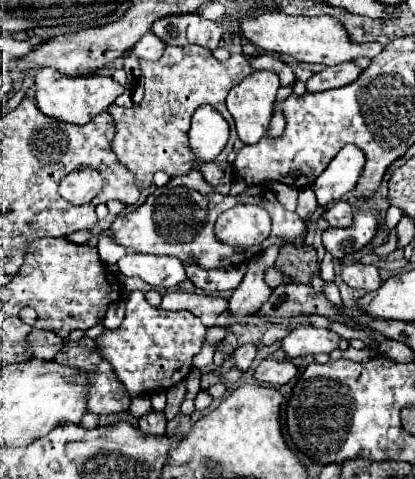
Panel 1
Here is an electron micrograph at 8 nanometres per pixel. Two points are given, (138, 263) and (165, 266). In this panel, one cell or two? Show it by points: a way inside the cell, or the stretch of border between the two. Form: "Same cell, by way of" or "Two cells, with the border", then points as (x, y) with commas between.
Same cell, by way of (151, 263)

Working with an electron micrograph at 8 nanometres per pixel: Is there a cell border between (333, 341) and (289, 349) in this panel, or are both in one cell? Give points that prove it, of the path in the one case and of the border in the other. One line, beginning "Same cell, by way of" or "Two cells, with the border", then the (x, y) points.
Same cell, by way of (327, 344)

